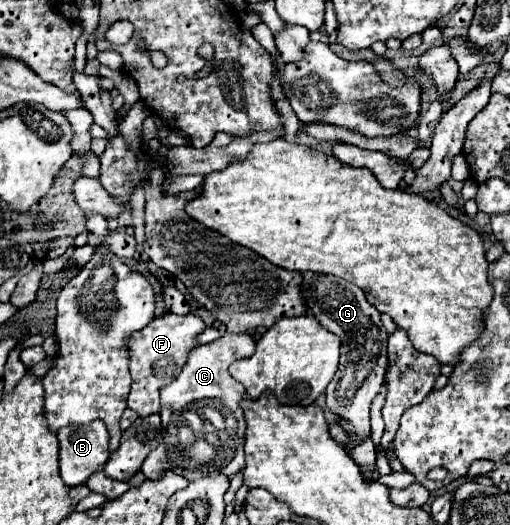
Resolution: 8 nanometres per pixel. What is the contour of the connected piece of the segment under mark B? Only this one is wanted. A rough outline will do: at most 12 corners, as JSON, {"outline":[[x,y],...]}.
{"outline":[[103,420],[65,426],[59,466],[67,486],[103,470],[109,432]]}

